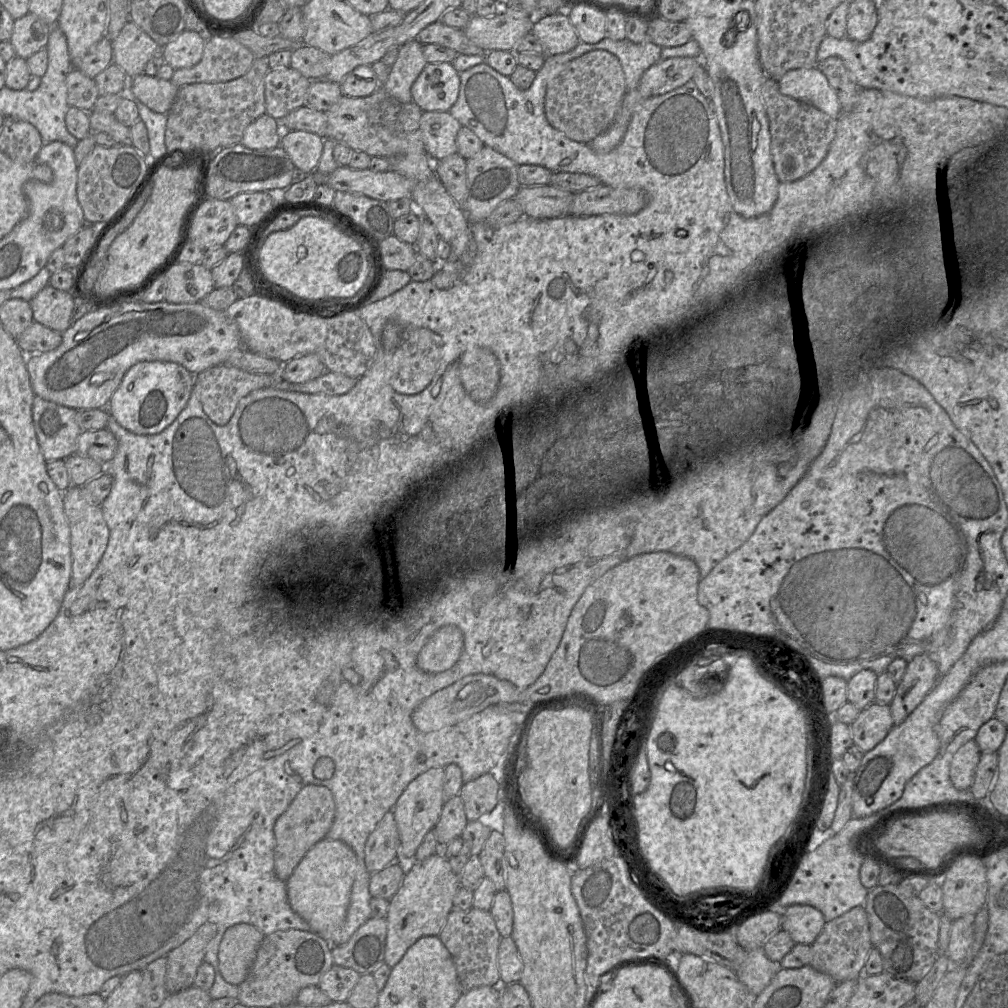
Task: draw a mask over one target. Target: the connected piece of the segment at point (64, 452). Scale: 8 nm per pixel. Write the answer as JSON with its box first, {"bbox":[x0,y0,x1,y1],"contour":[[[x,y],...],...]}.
{"bbox":[32,395,82,462],"contour":[[[35,395],[32,418],[46,462],[65,460],[76,453],[78,437],[82,432],[77,422],[77,412]]]}

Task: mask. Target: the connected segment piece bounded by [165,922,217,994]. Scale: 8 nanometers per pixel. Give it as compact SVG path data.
M206 922L189 939L167 954L165 983L168 994L194 986L207 946L216 934L216 924Z

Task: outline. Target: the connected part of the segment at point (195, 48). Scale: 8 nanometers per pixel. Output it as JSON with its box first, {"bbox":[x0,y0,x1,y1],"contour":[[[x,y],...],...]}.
{"bbox":[161,30,205,69],"contour":[[[183,30],[161,47],[161,55],[174,69],[191,67],[202,57],[205,40],[195,31]]]}

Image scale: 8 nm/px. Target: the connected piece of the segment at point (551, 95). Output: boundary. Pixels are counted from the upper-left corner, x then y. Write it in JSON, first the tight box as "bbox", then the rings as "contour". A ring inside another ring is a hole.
{"bbox":[545,50,625,143],"contour":[[[594,50],[568,62],[549,81],[545,114],[548,122],[571,140],[589,143],[613,124],[625,94],[625,75],[619,59],[607,50]]]}

